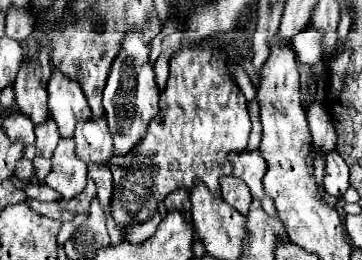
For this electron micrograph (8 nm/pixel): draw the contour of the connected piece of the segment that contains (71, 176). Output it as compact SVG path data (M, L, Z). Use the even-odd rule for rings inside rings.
M62 137L54 155L52 169L46 175L46 185L56 189L62 199L76 197L86 185L86 163L76 157L76 143L72 137Z

